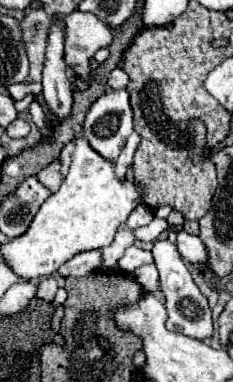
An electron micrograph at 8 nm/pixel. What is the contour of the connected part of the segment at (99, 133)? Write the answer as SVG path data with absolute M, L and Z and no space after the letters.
M108 89L92 103L82 125L82 135L88 139L90 147L110 163L118 159L132 131L132 109L126 89Z

